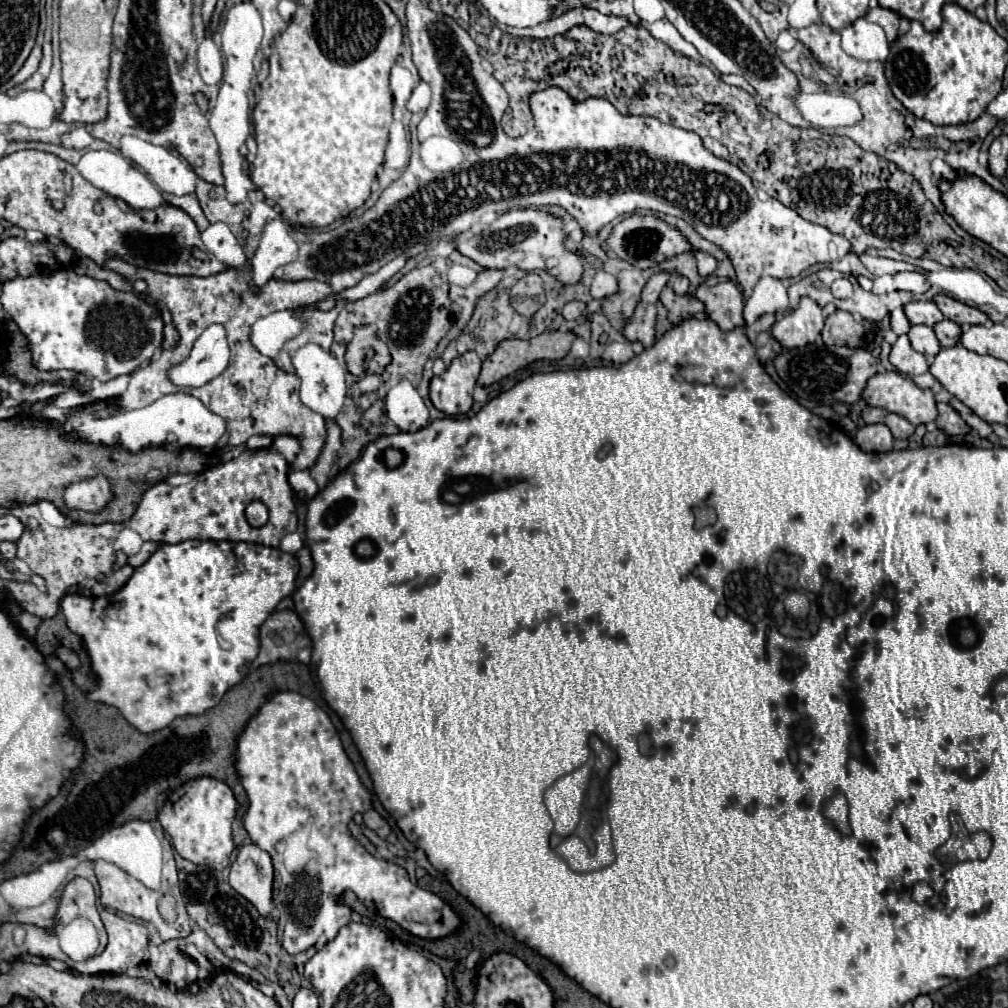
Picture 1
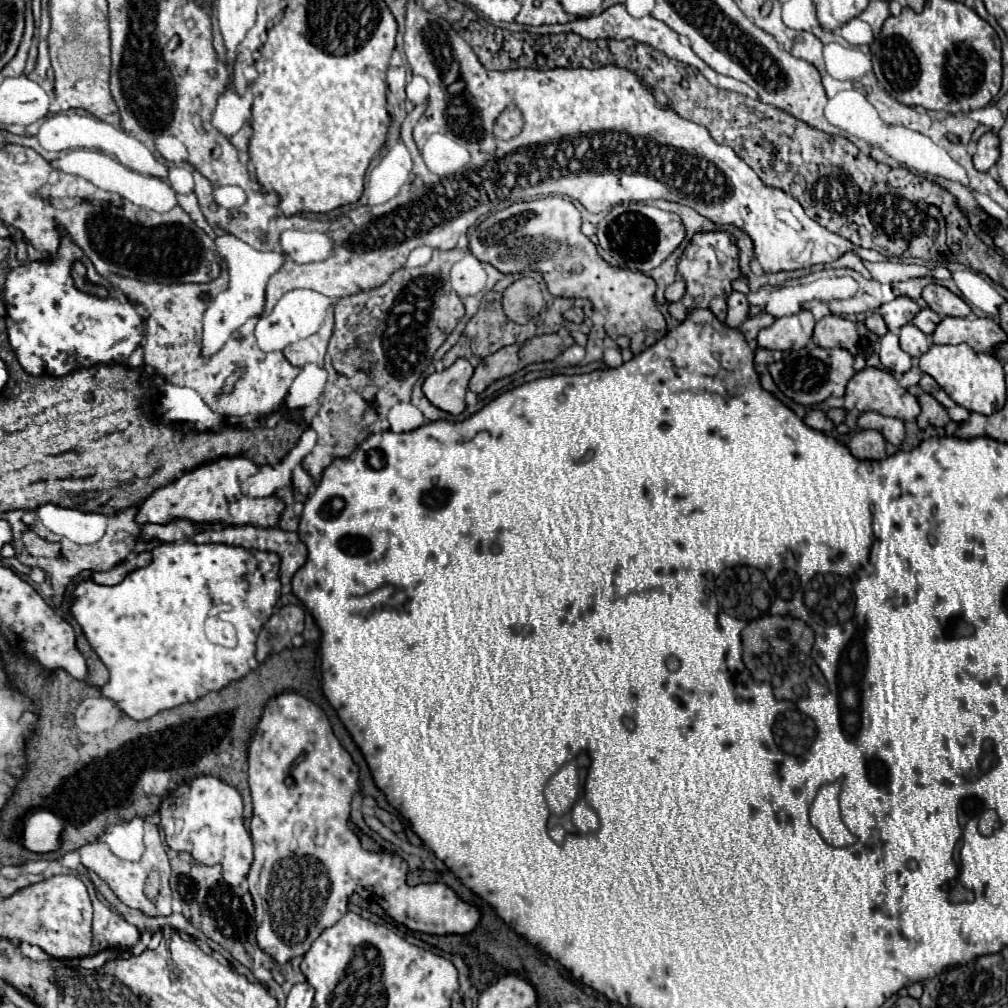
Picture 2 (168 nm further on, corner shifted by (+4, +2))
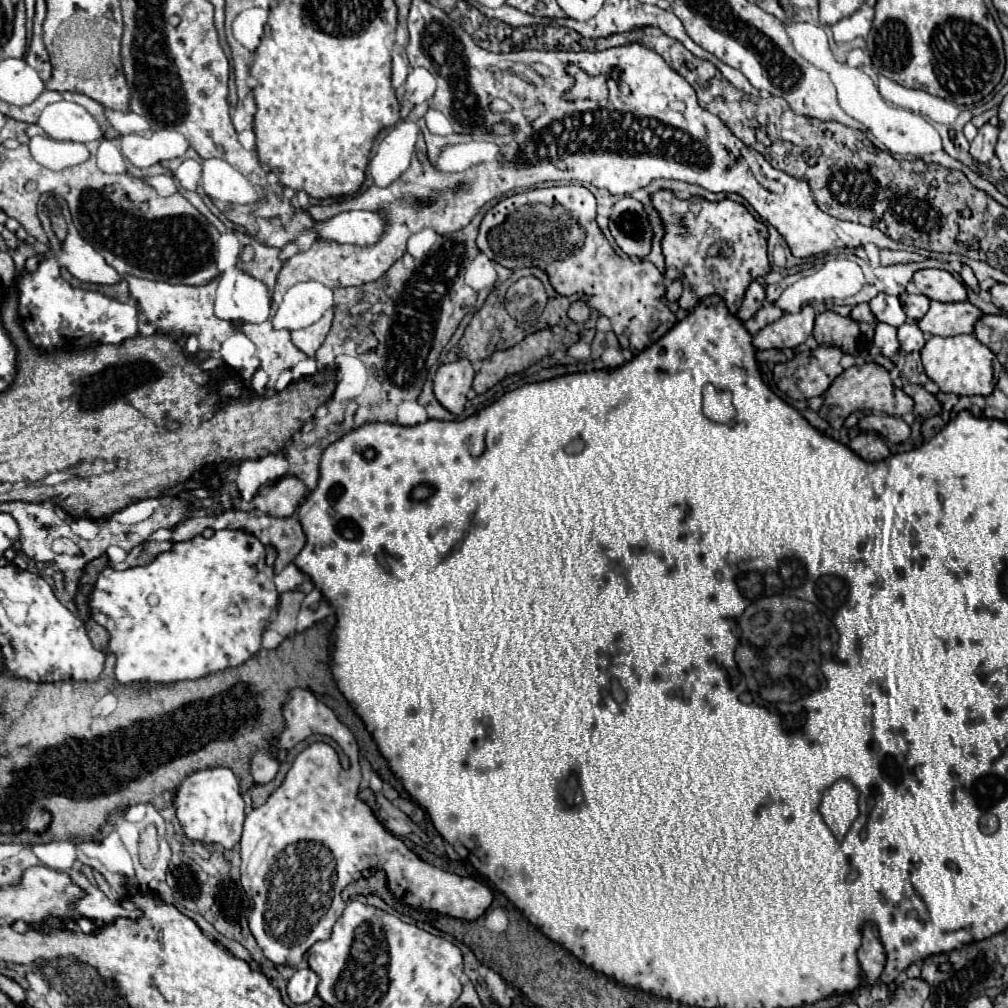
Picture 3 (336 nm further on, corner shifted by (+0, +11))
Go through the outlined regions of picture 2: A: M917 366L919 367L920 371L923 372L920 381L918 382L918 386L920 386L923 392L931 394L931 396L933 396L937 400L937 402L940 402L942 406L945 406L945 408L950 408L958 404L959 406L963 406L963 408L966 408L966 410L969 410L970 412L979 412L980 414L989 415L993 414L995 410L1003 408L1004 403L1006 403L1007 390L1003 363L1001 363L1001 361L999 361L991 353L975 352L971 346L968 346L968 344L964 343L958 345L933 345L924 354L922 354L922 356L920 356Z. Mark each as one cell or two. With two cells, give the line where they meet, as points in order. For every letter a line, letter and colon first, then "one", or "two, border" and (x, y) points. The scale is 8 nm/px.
A: two, border (923, 373), (927, 373), (956, 404)

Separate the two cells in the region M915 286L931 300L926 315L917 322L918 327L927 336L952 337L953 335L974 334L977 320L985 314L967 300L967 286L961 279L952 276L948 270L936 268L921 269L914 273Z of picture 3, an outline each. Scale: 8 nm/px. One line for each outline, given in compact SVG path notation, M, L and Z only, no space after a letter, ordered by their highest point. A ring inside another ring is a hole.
M921 269L914 273L912 281L930 300L942 303L967 301L967 286L961 279L953 277L948 270Z
M931 300L928 312L917 322L917 325L928 337L974 334L977 320L984 315L968 300L958 303Z

